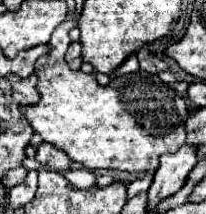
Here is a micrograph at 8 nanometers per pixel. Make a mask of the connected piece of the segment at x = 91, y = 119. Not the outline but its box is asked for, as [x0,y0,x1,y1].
[21,17,189,171]

